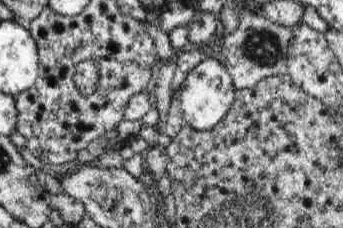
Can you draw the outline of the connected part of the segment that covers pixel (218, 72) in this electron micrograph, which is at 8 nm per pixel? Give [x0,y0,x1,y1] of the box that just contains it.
[176,58,235,131]

